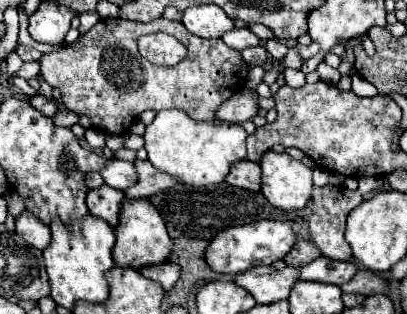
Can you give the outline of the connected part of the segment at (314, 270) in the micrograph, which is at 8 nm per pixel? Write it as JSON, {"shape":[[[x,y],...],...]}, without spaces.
{"shape":[[[318,257],[300,269],[300,281],[342,285],[352,279],[356,269],[358,269],[358,265],[354,261],[334,261],[334,259]]]}

